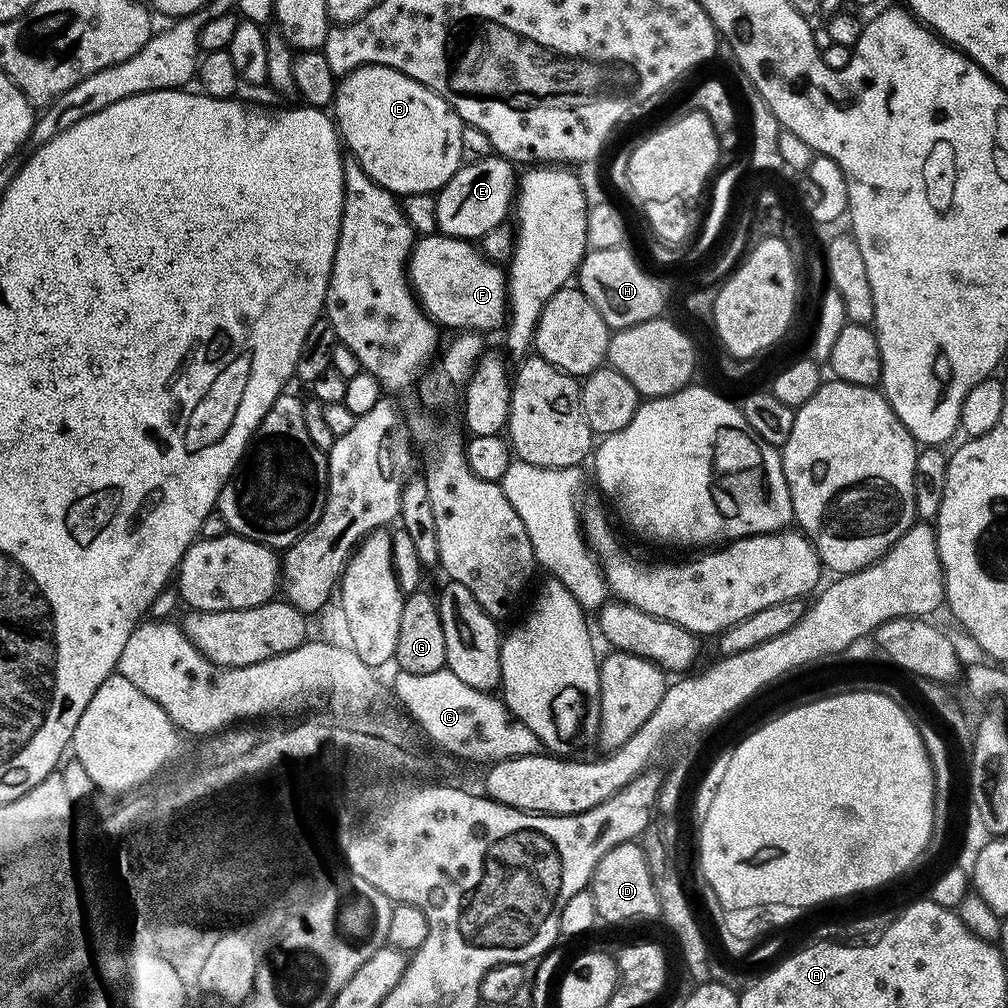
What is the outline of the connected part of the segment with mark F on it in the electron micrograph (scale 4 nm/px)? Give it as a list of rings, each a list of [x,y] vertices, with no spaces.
[[[439,234],[419,237],[412,245],[412,255],[408,257],[408,279],[412,282],[412,290],[421,308],[432,319],[432,323],[441,329],[489,334],[505,323],[508,315],[508,277],[505,269],[489,260],[471,240]]]

